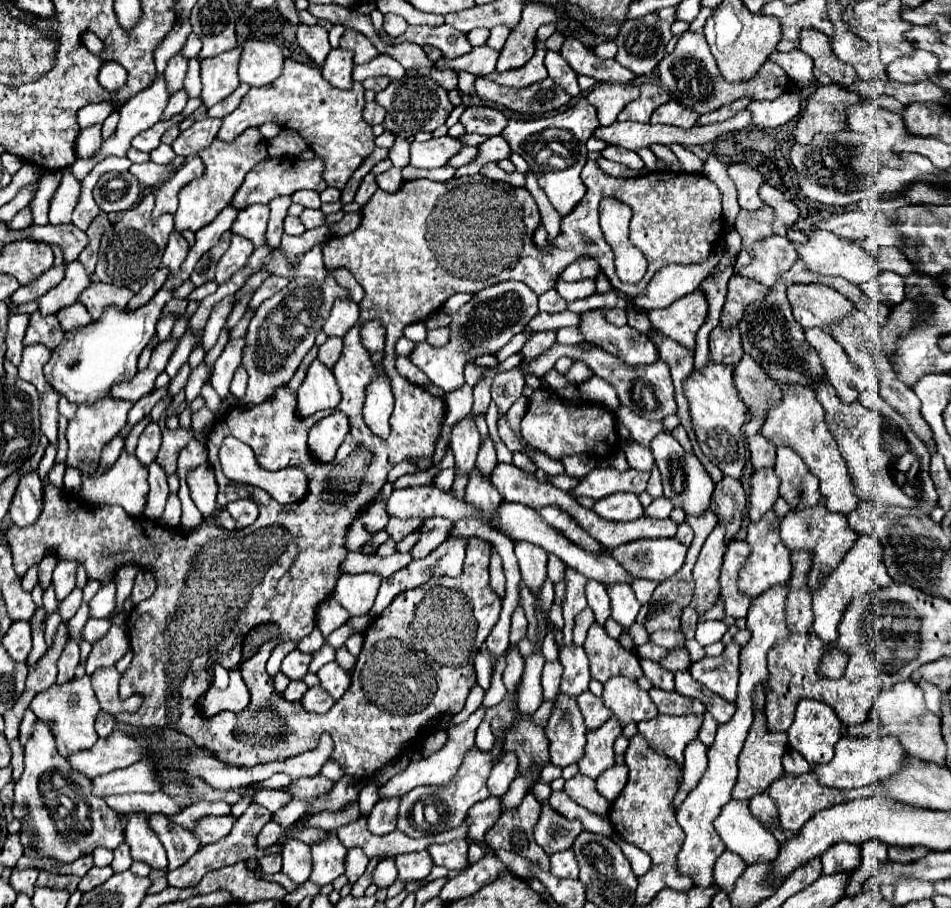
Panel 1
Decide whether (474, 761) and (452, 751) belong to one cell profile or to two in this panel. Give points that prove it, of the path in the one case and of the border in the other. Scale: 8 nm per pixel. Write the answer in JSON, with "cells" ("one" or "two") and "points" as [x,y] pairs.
{"cells":"two","points":[[414,790],[417,789],[417,786],[446,786],[450,784],[454,775],[457,775],[465,759],[465,754],[468,754],[468,751],[475,747]]}

